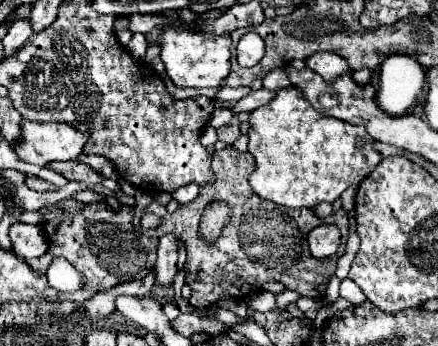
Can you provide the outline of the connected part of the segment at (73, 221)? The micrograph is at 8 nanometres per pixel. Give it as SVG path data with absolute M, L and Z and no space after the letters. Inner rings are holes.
M68 198L38 212L44 218L42 226L46 228L50 240L48 256L64 256L86 276L86 286L82 290L86 298L94 296L94 292L110 290L130 280L140 280L154 268L158 238L144 236L134 228L134 210L128 206L114 212L108 204L84 204Z

